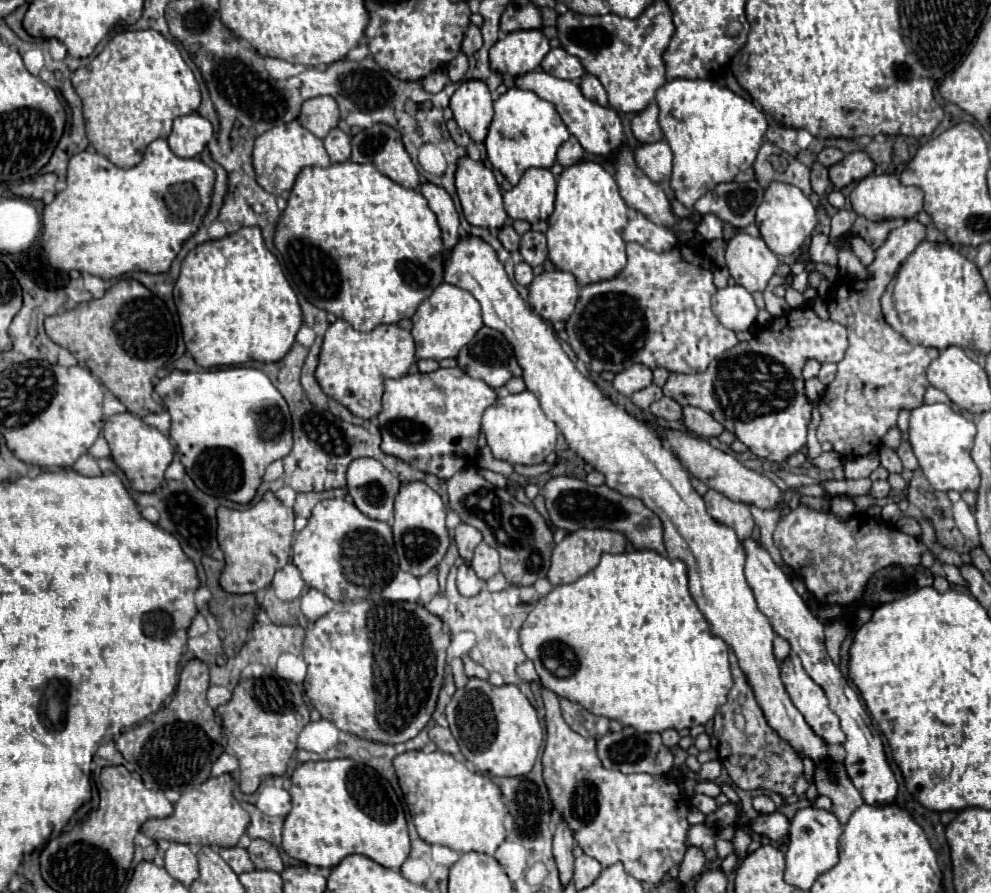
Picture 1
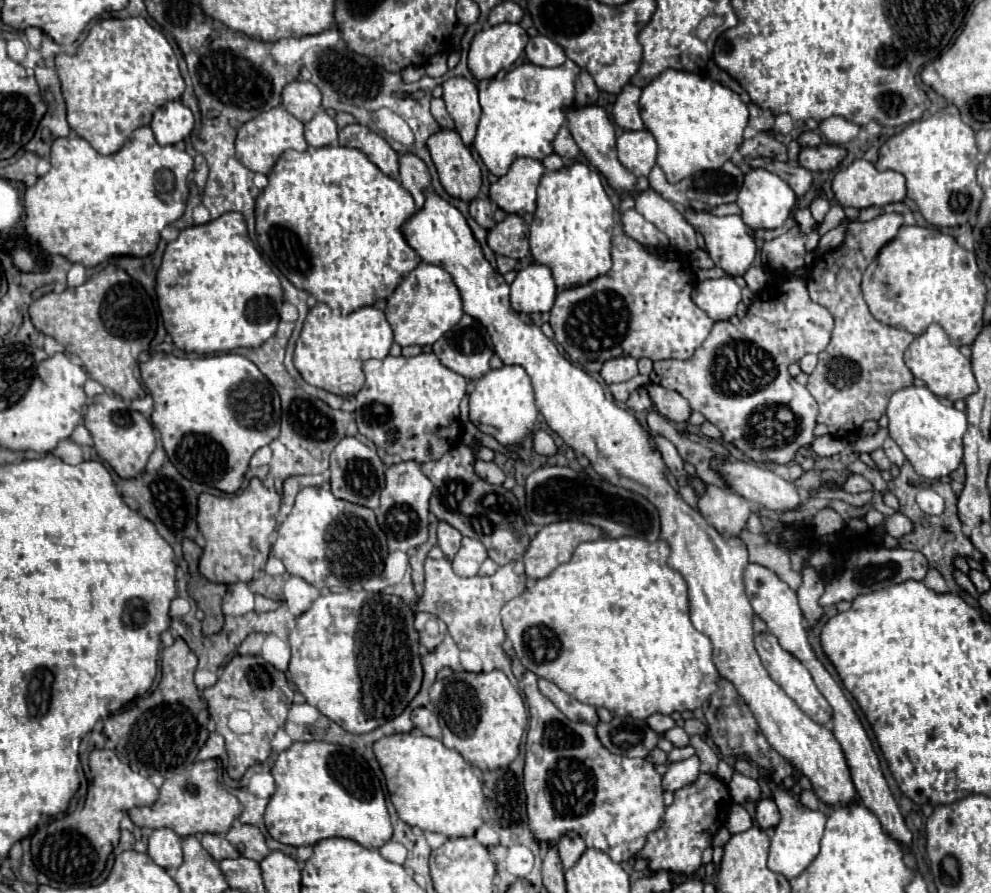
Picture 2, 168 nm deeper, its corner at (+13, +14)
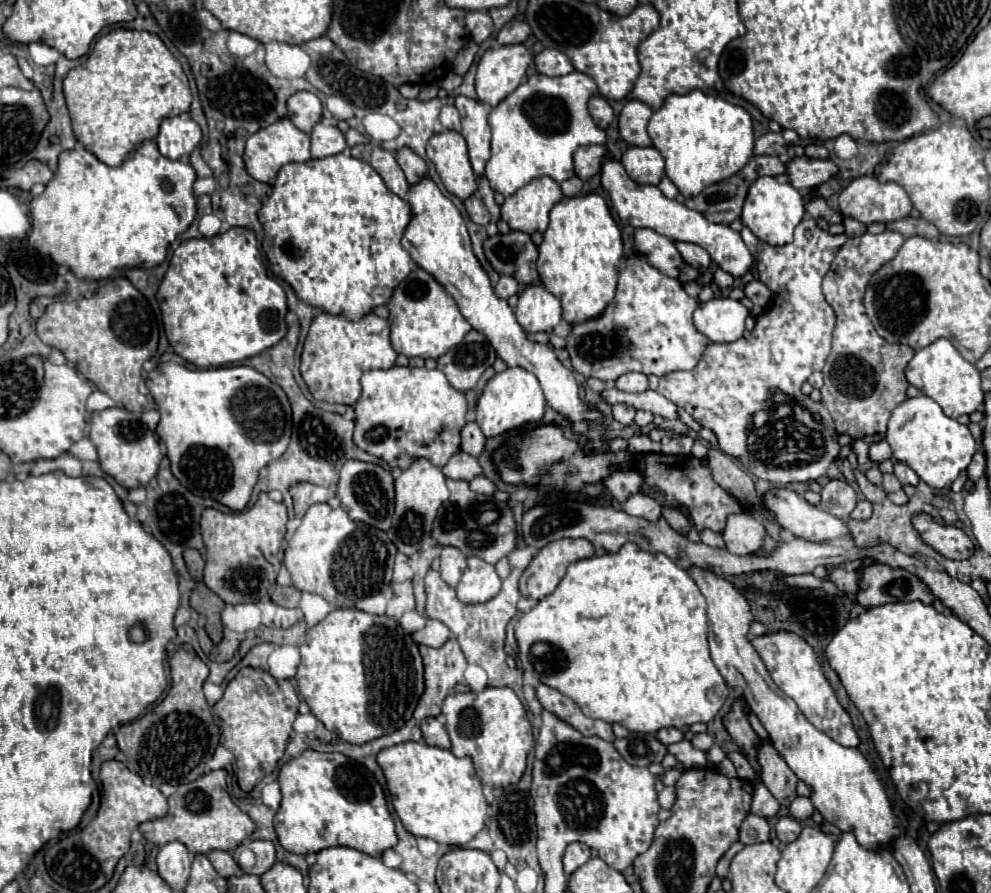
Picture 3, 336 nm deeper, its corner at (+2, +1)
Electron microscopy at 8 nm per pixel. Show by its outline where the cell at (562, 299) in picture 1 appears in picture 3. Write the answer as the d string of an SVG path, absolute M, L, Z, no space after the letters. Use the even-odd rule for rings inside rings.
M529 285L521 295L515 307L515 315L519 325L527 333L535 331L553 331L561 321L561 301L553 293L549 293L543 285Z

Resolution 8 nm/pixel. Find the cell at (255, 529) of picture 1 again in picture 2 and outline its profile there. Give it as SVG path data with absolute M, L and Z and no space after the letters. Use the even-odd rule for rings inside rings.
M252 478L248 488L240 494L232 496L198 496L198 530L206 538L204 552L200 556L200 574L216 584L234 584L234 582L250 582L254 572L264 566L270 542L268 534L276 528L276 512L280 508L280 496L264 488L258 478Z

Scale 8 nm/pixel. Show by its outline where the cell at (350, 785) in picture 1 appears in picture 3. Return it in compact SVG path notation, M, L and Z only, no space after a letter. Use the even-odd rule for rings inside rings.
M305 751L281 767L279 785L281 785L283 801L275 815L275 831L277 831L279 843L285 851L309 855L309 853L319 853L329 847L343 845L343 847L363 851L371 857L379 857L385 849L391 849L397 845L395 823L389 815L385 793L383 793L381 785L377 783L377 779L373 777L373 773L365 765L361 765L341 753Z

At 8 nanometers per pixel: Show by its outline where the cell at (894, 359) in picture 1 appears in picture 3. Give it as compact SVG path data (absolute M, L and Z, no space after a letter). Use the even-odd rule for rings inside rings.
M897 231L851 237L839 249L823 279L823 295L837 315L837 327L833 333L833 351L823 367L825 385L821 387L821 403L829 409L839 435L863 439L867 435L885 433L893 409L907 399L909 383L905 367L913 357L913 349L907 345L889 345L877 335L863 309L863 295L869 279L895 257L903 241L905 237Z

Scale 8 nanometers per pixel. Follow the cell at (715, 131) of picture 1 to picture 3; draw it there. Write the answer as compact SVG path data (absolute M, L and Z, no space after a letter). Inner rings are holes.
M699 89L685 95L669 95L663 107L649 119L647 131L653 147L665 159L665 175L675 183L685 199L695 197L705 187L739 173L753 155L755 137L751 115L743 107L731 105L721 97L705 95Z

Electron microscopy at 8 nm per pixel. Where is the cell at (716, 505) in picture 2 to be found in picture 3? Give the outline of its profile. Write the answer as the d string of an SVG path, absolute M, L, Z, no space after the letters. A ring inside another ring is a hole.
M749 511L733 513L727 517L727 525L723 531L725 549L733 555L747 555L761 549L765 537L763 521L759 521Z

